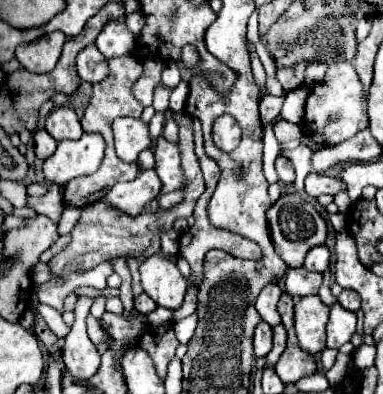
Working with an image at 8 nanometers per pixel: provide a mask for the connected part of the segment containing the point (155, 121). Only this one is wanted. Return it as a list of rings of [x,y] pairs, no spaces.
[[[155,112],[155,116],[153,116],[151,122],[149,122],[149,132],[151,132],[153,142],[163,134],[163,122],[165,122],[165,116],[167,116],[167,112]]]

